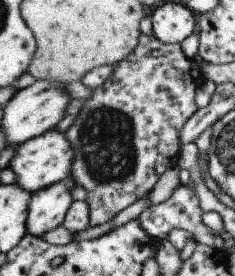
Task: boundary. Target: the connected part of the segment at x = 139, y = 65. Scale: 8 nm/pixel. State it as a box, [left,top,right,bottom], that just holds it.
[65,34,202,227]

